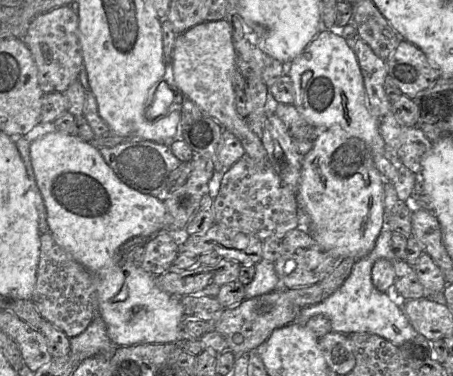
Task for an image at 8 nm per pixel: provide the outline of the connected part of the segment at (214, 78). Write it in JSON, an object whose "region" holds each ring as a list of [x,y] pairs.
{"region":[[[224,18],[197,24],[178,34],[174,43],[171,66],[174,84],[184,97],[215,119],[223,129],[233,133],[241,142],[245,154],[256,160],[267,159],[266,151],[257,136],[235,107],[232,84],[236,70],[236,54],[232,42],[232,27]]]}

